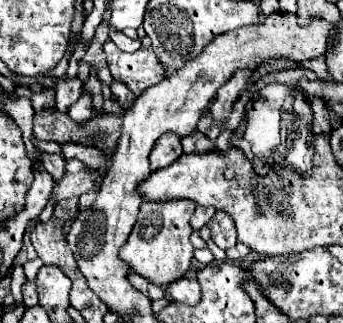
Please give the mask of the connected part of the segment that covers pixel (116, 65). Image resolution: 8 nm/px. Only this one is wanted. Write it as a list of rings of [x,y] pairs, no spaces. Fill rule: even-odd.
[[[108,40],[104,44],[104,52],[106,52],[112,78],[132,88],[136,96],[164,78],[164,68],[160,66],[152,48],[140,48],[128,54],[128,52],[122,52],[112,40]]]

